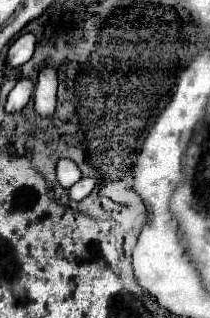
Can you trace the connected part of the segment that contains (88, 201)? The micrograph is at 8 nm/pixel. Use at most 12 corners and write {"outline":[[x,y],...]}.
{"outline":[[98,179],[95,189],[79,203],[83,215],[91,219],[109,219],[105,217],[99,203]]}

